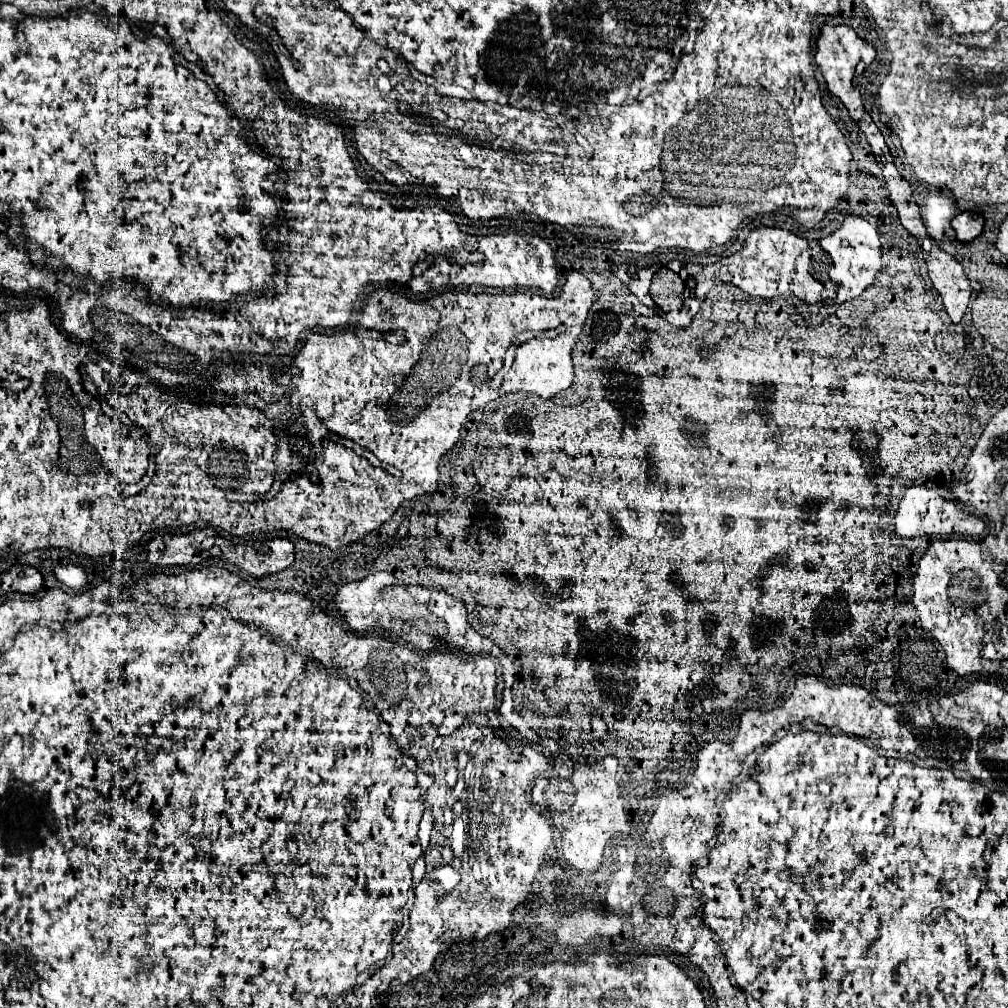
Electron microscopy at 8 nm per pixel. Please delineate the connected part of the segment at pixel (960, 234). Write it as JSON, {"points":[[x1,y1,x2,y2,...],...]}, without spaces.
{"points":[[973,211,959,213,957,217,953,217,951,225,953,225,959,241,973,241,983,231,983,219,981,219,981,215,977,215]]}

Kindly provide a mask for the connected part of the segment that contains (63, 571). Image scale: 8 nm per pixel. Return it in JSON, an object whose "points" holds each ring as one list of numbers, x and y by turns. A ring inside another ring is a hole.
{"points":[[69,563,69,565,57,565,57,567,55,567,55,575,57,575,57,579,59,579,61,583,65,583,67,587,71,587,71,589,75,589,75,591,83,589,83,587,89,583,87,573,85,573,81,567,73,565,73,563]]}

